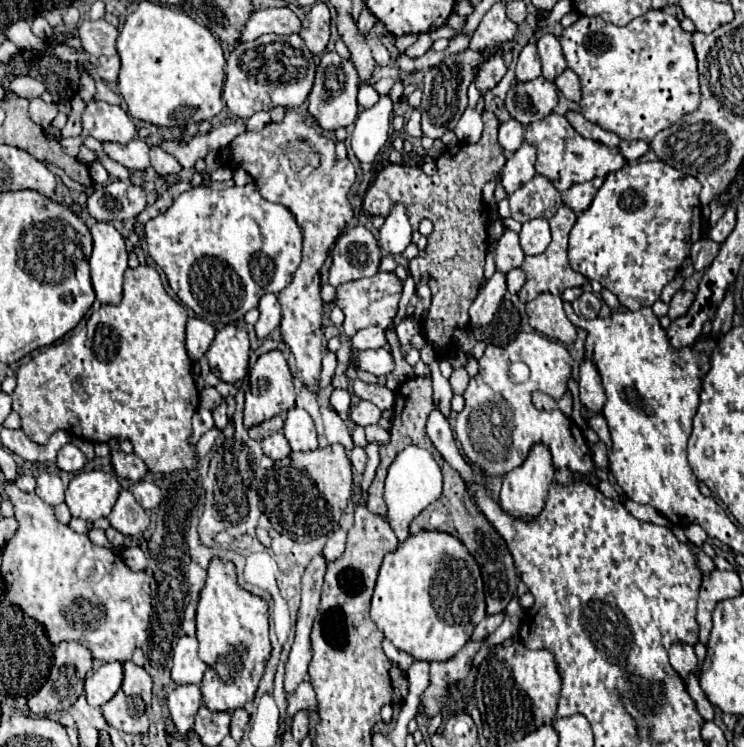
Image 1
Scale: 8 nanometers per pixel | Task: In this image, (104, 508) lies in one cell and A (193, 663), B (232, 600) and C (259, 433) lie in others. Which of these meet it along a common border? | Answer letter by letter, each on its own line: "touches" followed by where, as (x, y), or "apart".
A: apart
B: apart
C: apart

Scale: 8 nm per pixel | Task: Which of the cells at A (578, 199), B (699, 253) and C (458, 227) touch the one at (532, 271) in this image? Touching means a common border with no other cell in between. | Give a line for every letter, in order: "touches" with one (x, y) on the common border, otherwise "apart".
A: touches (570, 208)
B: apart
C: apart

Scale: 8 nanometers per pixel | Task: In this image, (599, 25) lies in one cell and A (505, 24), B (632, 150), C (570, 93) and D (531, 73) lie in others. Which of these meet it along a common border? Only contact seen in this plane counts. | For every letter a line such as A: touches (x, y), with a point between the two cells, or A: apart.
A: apart
B: touches (635, 139)
C: touches (579, 81)
D: apart

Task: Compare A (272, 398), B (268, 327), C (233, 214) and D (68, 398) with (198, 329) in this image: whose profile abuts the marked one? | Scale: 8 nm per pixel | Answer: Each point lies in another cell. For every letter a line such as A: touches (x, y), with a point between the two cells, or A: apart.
A: apart
B: apart
C: touches (207, 321)
D: touches (184, 341)

